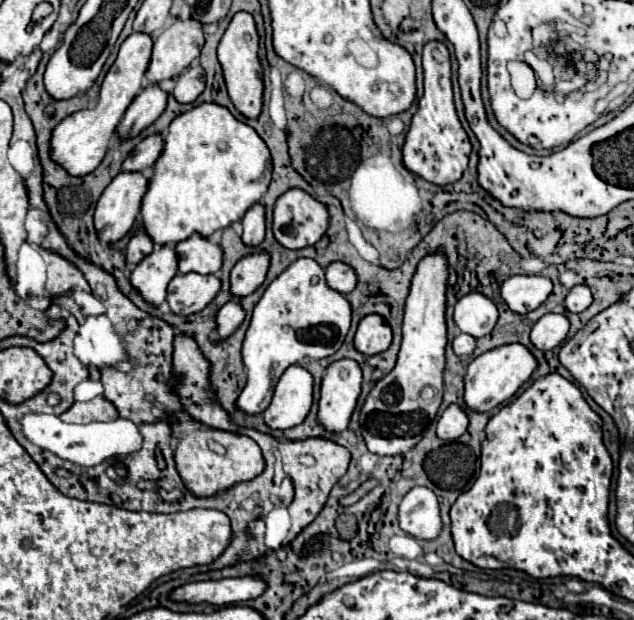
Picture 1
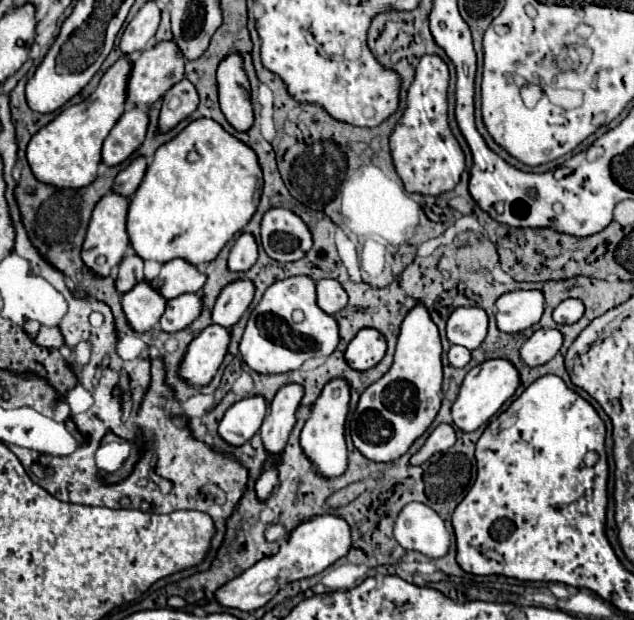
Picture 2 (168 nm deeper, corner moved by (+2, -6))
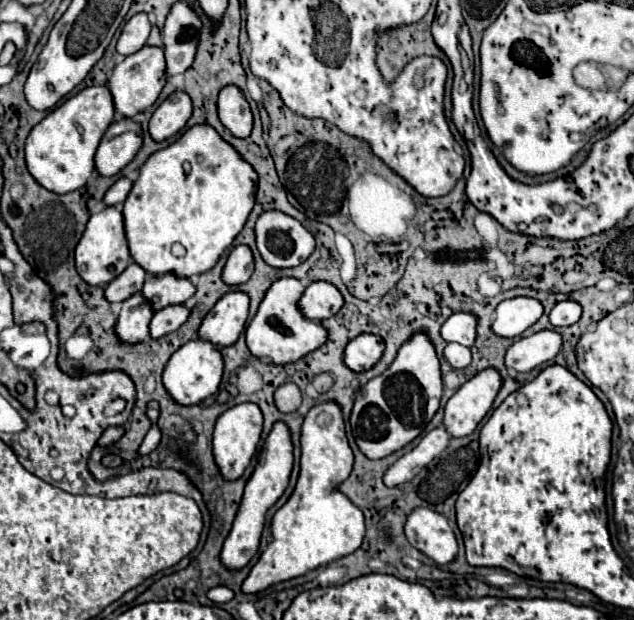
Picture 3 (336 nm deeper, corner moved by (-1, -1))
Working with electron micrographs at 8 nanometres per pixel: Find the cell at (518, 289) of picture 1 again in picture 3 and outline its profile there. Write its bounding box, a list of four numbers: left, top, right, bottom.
[491,298,543,338]

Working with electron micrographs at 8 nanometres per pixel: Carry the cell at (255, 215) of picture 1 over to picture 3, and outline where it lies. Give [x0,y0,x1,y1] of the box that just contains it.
[223,244,253,286]

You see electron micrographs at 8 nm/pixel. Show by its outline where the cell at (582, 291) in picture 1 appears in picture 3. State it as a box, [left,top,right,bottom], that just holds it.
[549,300,581,328]

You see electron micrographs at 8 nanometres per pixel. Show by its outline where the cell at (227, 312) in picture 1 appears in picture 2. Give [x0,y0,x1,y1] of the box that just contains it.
[180,325,230,387]

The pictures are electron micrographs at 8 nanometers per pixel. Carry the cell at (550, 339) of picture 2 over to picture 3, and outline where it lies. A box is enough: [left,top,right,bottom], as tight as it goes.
[505,330,561,372]

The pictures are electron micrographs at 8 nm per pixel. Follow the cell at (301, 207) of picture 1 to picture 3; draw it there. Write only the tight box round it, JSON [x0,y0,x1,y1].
[255,210,315,268]

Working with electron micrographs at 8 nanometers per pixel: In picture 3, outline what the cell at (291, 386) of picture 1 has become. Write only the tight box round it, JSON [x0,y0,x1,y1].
[219,422,293,570]

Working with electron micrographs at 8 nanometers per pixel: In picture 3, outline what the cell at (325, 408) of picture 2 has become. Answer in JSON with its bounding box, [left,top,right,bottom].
[243,402,365,592]

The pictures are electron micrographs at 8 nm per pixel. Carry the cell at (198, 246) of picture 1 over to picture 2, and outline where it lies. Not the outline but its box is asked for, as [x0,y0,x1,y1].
[154,259,206,299]

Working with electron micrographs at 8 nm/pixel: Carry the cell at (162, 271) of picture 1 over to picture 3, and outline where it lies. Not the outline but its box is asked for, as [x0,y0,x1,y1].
[115,294,153,344]

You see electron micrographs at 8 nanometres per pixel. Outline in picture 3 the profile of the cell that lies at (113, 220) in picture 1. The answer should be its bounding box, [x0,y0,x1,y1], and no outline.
[75,206,131,286]

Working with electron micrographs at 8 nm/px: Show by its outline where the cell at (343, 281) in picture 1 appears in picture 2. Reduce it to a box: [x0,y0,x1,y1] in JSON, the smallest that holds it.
[316,279,348,315]

